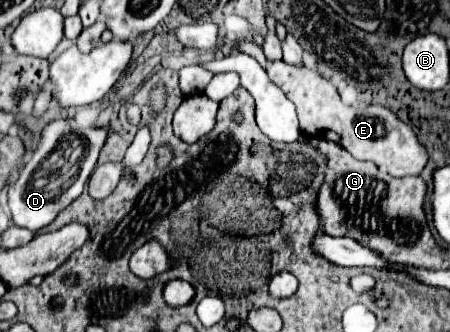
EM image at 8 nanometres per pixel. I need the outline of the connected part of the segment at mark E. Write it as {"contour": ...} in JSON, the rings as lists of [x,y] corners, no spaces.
{"contour":[[[239,41],[231,55],[233,53],[245,53],[245,55],[251,55],[255,61],[259,61],[263,65],[263,69],[267,67],[267,75],[269,79],[281,87],[287,95],[289,101],[295,103],[297,107],[297,115],[299,115],[299,125],[301,125],[301,131],[311,135],[311,137],[321,137],[321,139],[329,139],[329,141],[335,141],[335,143],[341,143],[341,147],[345,147],[353,157],[361,159],[361,161],[373,161],[375,165],[379,165],[381,169],[387,169],[389,175],[393,177],[405,177],[405,175],[419,175],[421,169],[427,165],[429,161],[429,155],[427,155],[427,149],[421,147],[421,141],[417,141],[417,135],[415,131],[411,129],[411,125],[407,125],[405,121],[401,121],[391,109],[385,109],[383,105],[367,105],[367,107],[349,107],[341,101],[335,85],[331,85],[325,77],[321,77],[317,71],[313,69],[299,69],[299,67],[293,67],[293,65],[287,65],[283,61],[273,61],[269,63],[269,59],[265,57],[263,53],[263,47],[253,43],[253,41]]]}

